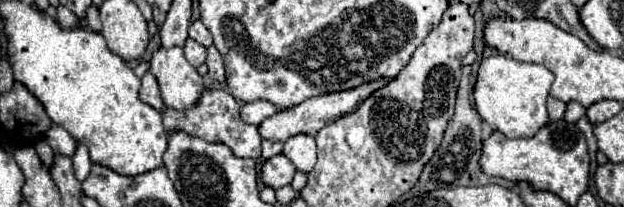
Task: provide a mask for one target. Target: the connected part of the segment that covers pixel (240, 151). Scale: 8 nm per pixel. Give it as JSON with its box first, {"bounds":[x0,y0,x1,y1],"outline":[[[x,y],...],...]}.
{"bounds":[162,89,260,159],"outline":[[[206,89],[202,91],[200,99],[196,101],[194,107],[190,109],[184,109],[184,111],[176,111],[176,109],[170,109],[166,107],[162,111],[162,123],[164,123],[164,129],[168,135],[172,135],[174,131],[182,131],[190,137],[200,137],[208,143],[226,143],[234,155],[246,159],[258,159],[260,157],[260,133],[254,125],[246,125],[242,119],[240,119],[240,101],[234,99],[228,91],[222,91],[222,89]]]}

